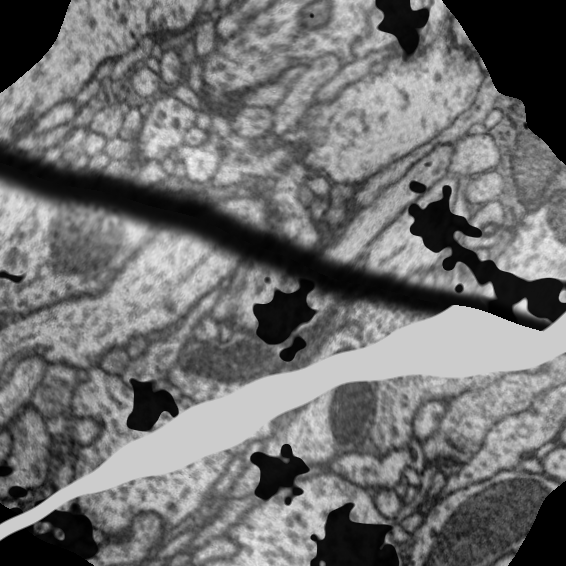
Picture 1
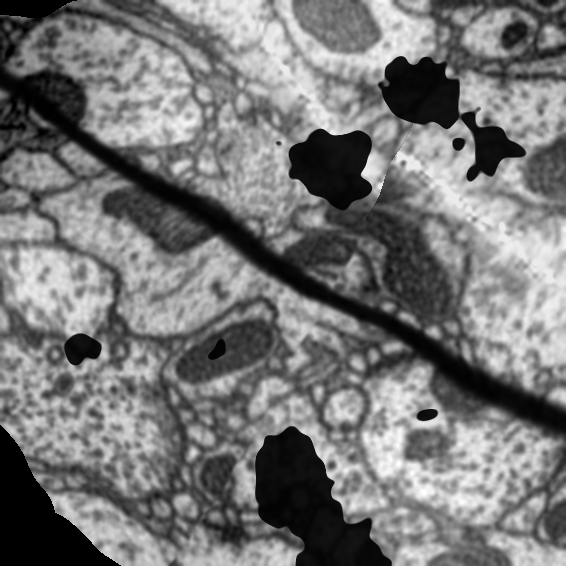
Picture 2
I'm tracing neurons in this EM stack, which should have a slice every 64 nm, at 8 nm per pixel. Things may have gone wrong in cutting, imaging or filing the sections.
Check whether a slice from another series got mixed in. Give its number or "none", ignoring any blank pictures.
none

